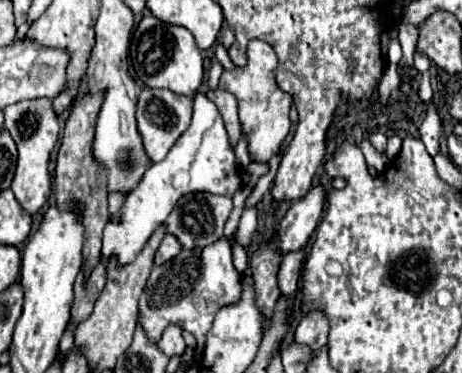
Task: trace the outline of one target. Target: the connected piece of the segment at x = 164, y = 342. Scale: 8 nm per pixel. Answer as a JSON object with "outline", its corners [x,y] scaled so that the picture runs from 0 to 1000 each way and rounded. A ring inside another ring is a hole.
{"outline":[[[370,871],[370,877],[361,877],[361,887],[353,887],[353,898],[348,898],[340,925],[361,957],[400,946],[400,914],[396,914],[392,893],[396,893],[396,882],[387,871]]]}

